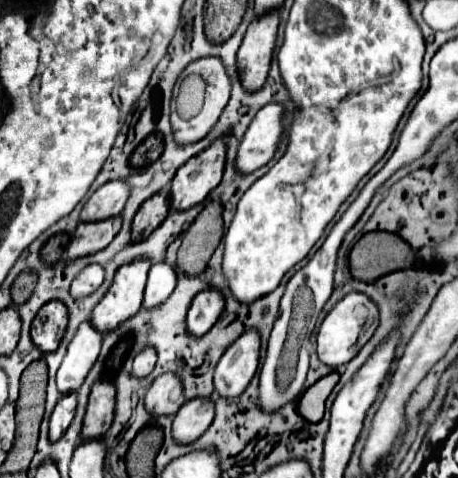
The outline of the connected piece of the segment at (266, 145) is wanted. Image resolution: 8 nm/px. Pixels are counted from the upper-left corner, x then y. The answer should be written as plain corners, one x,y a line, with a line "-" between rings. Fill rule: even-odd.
277,103
265,105
255,115
237,149
237,157
235,157
237,173
241,175
253,173
255,169
269,163
283,131
281,115
283,115
283,107

